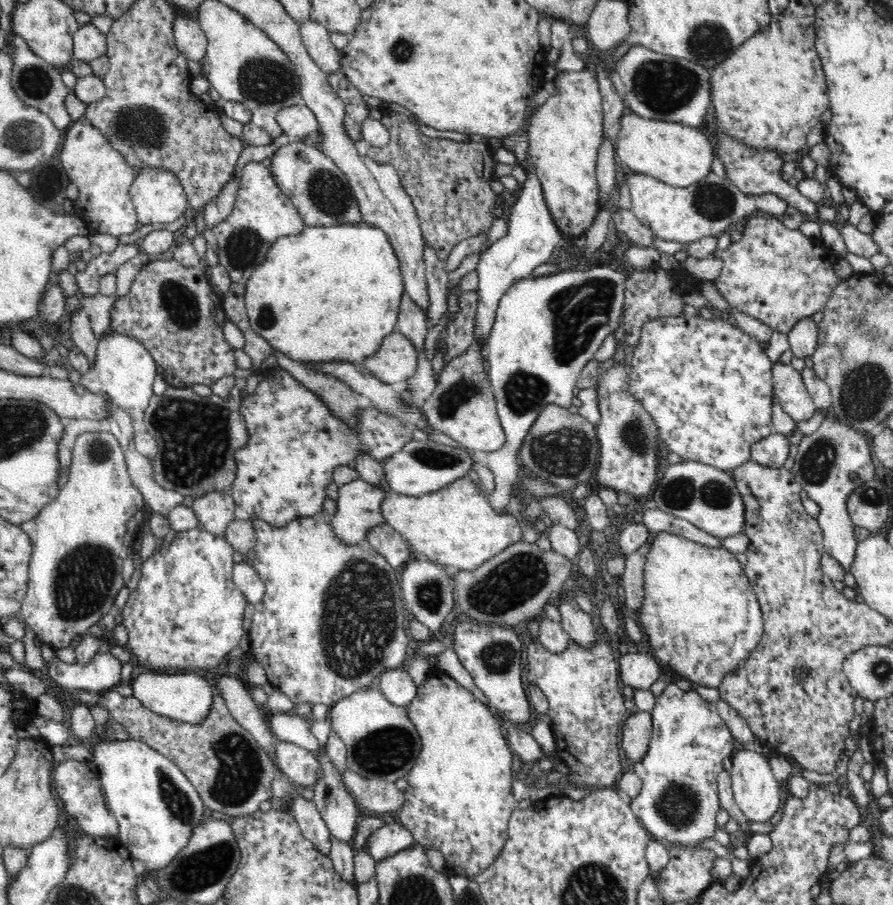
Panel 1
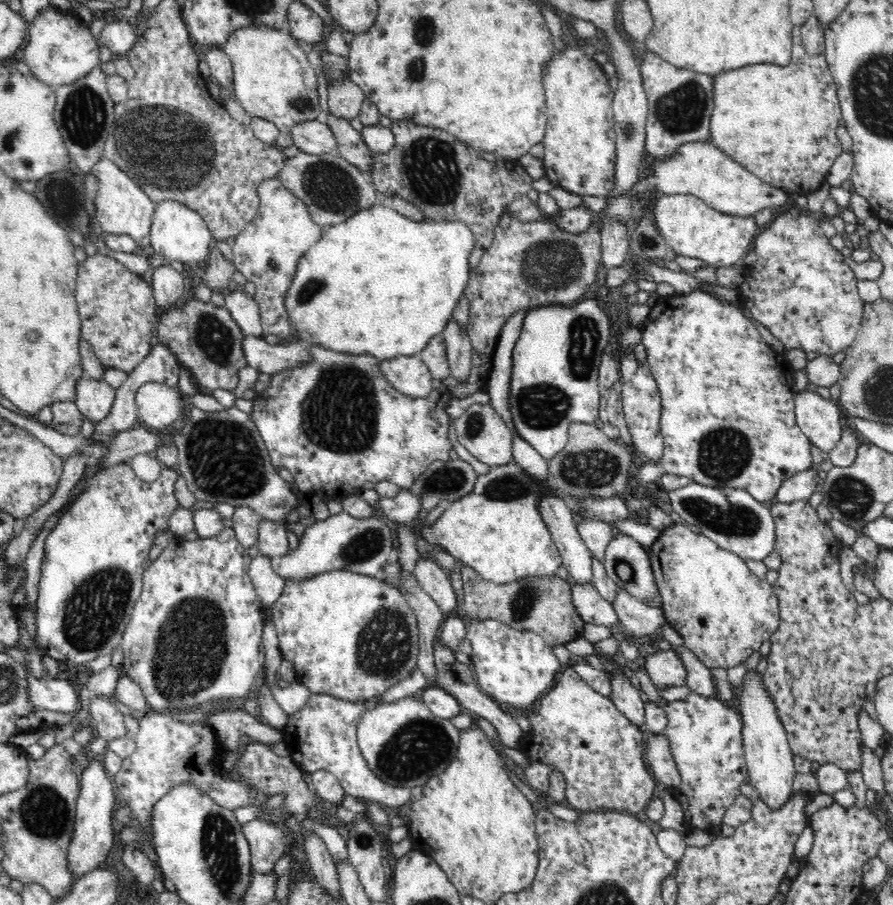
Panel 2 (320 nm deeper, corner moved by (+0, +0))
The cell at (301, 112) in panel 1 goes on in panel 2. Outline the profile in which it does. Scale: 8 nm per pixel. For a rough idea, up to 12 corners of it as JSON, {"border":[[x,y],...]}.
{"border":[[322,118],[290,130],[293,144],[306,154],[328,154],[336,137]]}

